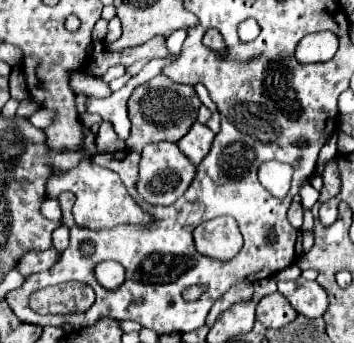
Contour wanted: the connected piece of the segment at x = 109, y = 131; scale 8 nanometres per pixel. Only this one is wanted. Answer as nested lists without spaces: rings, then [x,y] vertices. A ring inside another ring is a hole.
[[[102,122],[98,136],[96,136],[96,148],[98,152],[116,152],[116,150],[126,148],[126,144],[116,136],[110,122]]]

